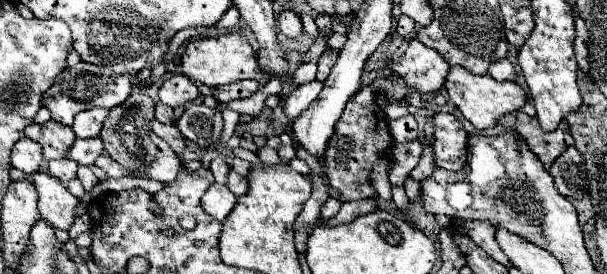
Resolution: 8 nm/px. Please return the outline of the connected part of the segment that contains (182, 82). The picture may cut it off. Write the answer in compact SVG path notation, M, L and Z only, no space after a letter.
M172 75L160 85L160 101L170 107L186 105L188 101L198 99L198 87L184 75Z

